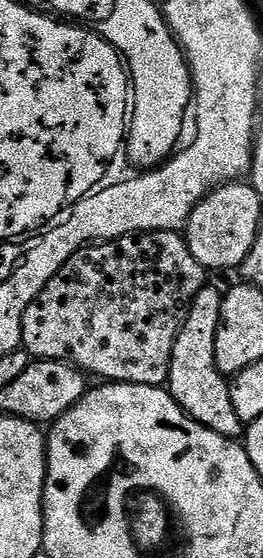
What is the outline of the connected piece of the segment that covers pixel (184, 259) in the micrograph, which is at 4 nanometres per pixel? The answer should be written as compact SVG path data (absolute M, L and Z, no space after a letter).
M152 230L149 234L130 234L128 238L113 238L108 242L90 244L85 249L73 255L64 268L57 273L43 288L43 292L27 308L27 312L21 321L21 340L24 349L37 360L50 362L70 362L78 370L86 375L98 374L98 379L109 382L130 382L131 384L143 384L144 386L164 387L169 381L169 369L171 368L171 356L177 343L177 337L181 326L189 317L193 309L193 302L197 294L207 285L207 271L205 267L195 260L191 248L185 242L184 237L177 230Z

